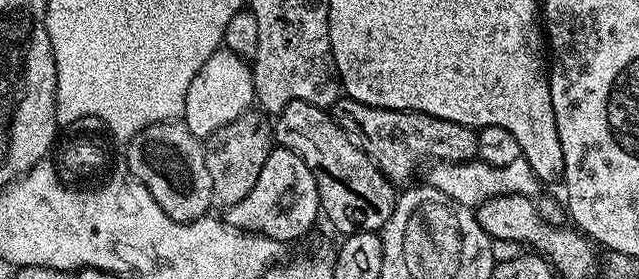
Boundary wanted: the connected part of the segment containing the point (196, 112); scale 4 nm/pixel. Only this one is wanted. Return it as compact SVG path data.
M220 49L204 61L200 73L192 77L192 85L188 85L188 97L184 101L184 122L186 128L200 140L206 140L209 135L216 133L216 129L224 129L228 121L236 121L246 111L255 106L256 96L254 94L254 73L251 64L241 59L236 53Z

